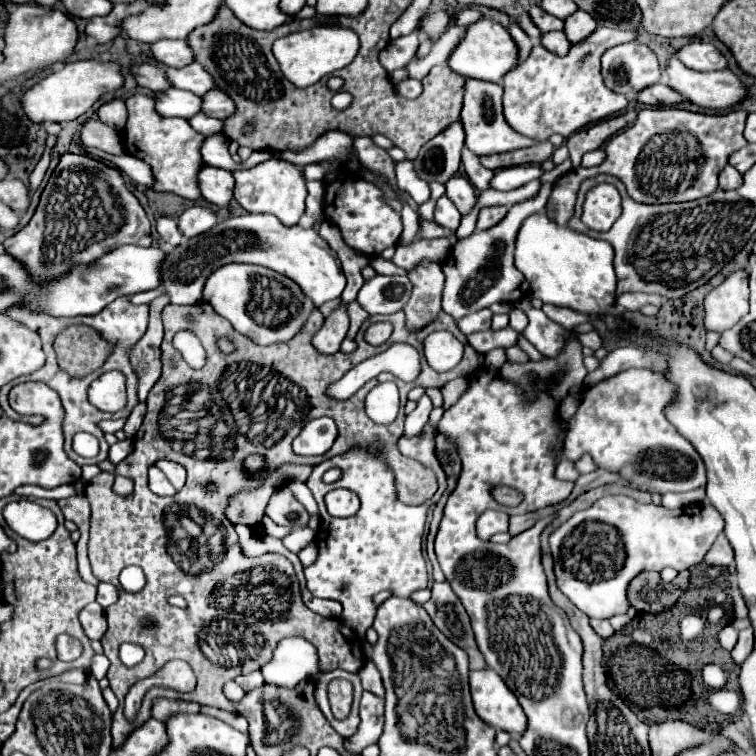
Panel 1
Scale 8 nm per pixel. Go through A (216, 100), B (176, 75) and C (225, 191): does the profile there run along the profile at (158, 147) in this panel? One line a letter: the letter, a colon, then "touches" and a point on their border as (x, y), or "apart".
A: apart
B: apart
C: touches (198, 182)

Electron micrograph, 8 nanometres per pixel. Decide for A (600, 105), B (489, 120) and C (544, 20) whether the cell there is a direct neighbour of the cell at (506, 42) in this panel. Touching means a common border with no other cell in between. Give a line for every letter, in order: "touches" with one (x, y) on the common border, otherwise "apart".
A: touches (509, 71)
B: touches (482, 79)
C: apart

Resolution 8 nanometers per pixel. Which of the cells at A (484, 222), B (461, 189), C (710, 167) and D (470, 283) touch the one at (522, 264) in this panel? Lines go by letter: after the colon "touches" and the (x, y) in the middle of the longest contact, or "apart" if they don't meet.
A: apart
B: apart
C: touches (558, 223)
D: touches (514, 250)

